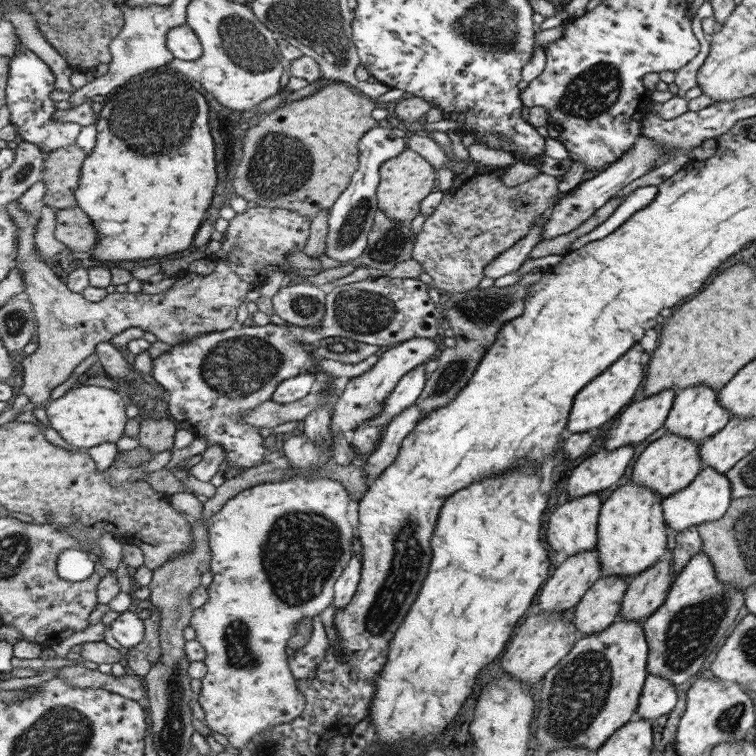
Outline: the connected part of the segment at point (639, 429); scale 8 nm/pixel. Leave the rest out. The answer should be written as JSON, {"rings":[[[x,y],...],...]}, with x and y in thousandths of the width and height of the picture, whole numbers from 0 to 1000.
{"rings":[[[889,513],[864,524],[835,532],[812,554],[803,569],[803,581],[795,586],[799,595],[813,595],[828,587],[845,587],[874,566],[893,520]]]}

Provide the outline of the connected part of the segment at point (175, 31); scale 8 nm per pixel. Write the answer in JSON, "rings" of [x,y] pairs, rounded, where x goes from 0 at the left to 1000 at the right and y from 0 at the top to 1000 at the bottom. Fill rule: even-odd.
{"rings":[[[246,29],[221,40],[218,61],[228,71],[228,77],[243,81],[254,81],[267,73],[265,56]]]}

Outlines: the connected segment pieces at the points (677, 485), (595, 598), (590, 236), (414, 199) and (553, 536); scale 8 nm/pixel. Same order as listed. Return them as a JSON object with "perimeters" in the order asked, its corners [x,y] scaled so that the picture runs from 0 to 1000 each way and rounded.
{"perimeters":[[[[886,571],[858,586],[845,599],[837,619],[835,619],[833,635],[845,643],[860,646],[873,659],[880,659],[914,639],[922,626],[930,619],[923,602],[923,590],[918,582],[901,579]]],[[[810,759],[795,762],[771,784],[754,815],[765,839],[795,836],[816,820],[831,767],[827,762]]],[[[848,246],[848,249],[835,253],[800,294],[795,294],[795,296],[792,296],[790,302],[784,302],[782,307],[776,307],[776,310],[761,315],[753,324],[750,335],[769,328],[769,325],[778,320],[800,315],[800,312],[808,310],[808,307],[821,299],[827,291],[832,290],[837,282],[843,280],[843,278],[848,278],[848,275],[853,275],[856,270],[860,270],[866,259],[869,259],[869,247],[866,246]]],[[[533,197],[524,208],[505,214],[500,222],[501,241],[496,253],[497,276],[522,295],[544,294],[554,284],[554,270],[573,249],[577,226],[561,210],[544,197]]],[[[783,651],[774,656],[751,660],[738,669],[724,688],[724,701],[718,706],[721,720],[726,729],[726,735],[735,730],[747,730],[747,735],[758,735],[772,728],[786,728],[788,721],[788,696],[791,677],[795,669],[792,651]]]]}

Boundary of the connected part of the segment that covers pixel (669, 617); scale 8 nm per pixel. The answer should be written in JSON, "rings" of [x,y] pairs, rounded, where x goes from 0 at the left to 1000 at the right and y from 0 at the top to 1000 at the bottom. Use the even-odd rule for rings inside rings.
{"rings":[[[923,729],[917,734],[889,767],[877,799],[849,823],[849,835],[857,860],[856,881],[853,881],[857,893],[874,896],[893,907],[919,893],[930,874],[943,860],[954,854],[956,844],[964,839],[964,828],[970,825],[978,804],[984,800],[981,786],[983,782],[979,778],[955,772],[944,763],[942,746],[929,730]]]}

